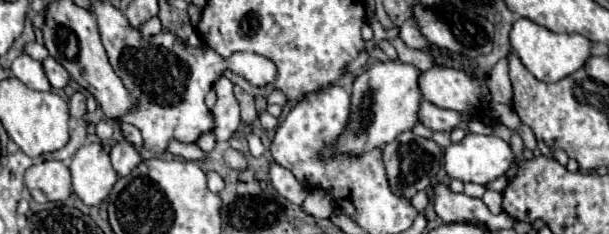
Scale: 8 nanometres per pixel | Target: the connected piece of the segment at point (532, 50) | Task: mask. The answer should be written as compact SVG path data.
M529 18L515 20L509 38L511 38L513 52L521 58L525 68L541 82L559 82L561 78L573 74L575 70L579 70L585 64L585 60L589 58L589 50L591 50L591 42L585 36L555 34L555 32L547 30L545 26L535 24Z

